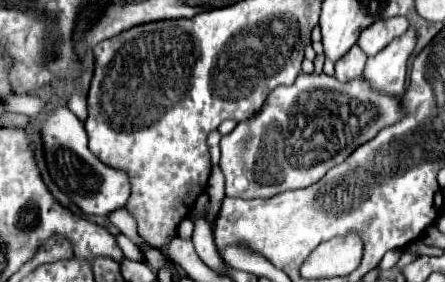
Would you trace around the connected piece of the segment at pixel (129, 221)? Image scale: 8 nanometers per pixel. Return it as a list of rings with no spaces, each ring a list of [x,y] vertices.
[[[125,208],[111,212],[107,218],[109,218],[109,222],[111,222],[111,224],[115,224],[115,226],[121,230],[121,234],[125,234],[127,238],[131,238],[137,246],[141,246],[141,242],[143,242],[143,240],[139,240],[139,234],[137,234],[137,224],[135,224],[133,216],[131,216]]]

